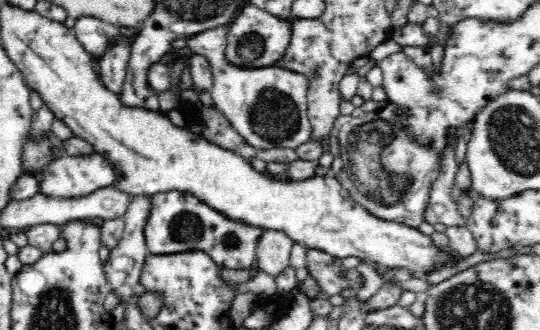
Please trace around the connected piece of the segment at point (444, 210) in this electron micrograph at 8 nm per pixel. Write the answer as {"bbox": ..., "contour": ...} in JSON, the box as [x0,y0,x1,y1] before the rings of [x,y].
{"bbox":[425,155,467,227],"contour":[[[441,155],[440,162],[440,173],[431,187],[425,219],[428,223],[443,223],[447,227],[452,227],[452,225],[465,226],[467,219],[462,217],[457,202],[452,196],[454,176],[457,172],[456,157]]]}

